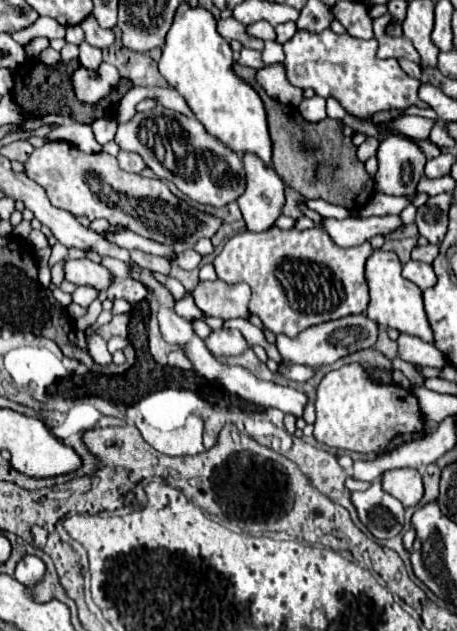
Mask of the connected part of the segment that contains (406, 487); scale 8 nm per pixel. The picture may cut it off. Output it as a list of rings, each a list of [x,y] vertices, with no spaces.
[[[398,468],[388,470],[382,476],[384,492],[398,498],[404,506],[416,506],[424,496],[422,474],[416,468]]]

